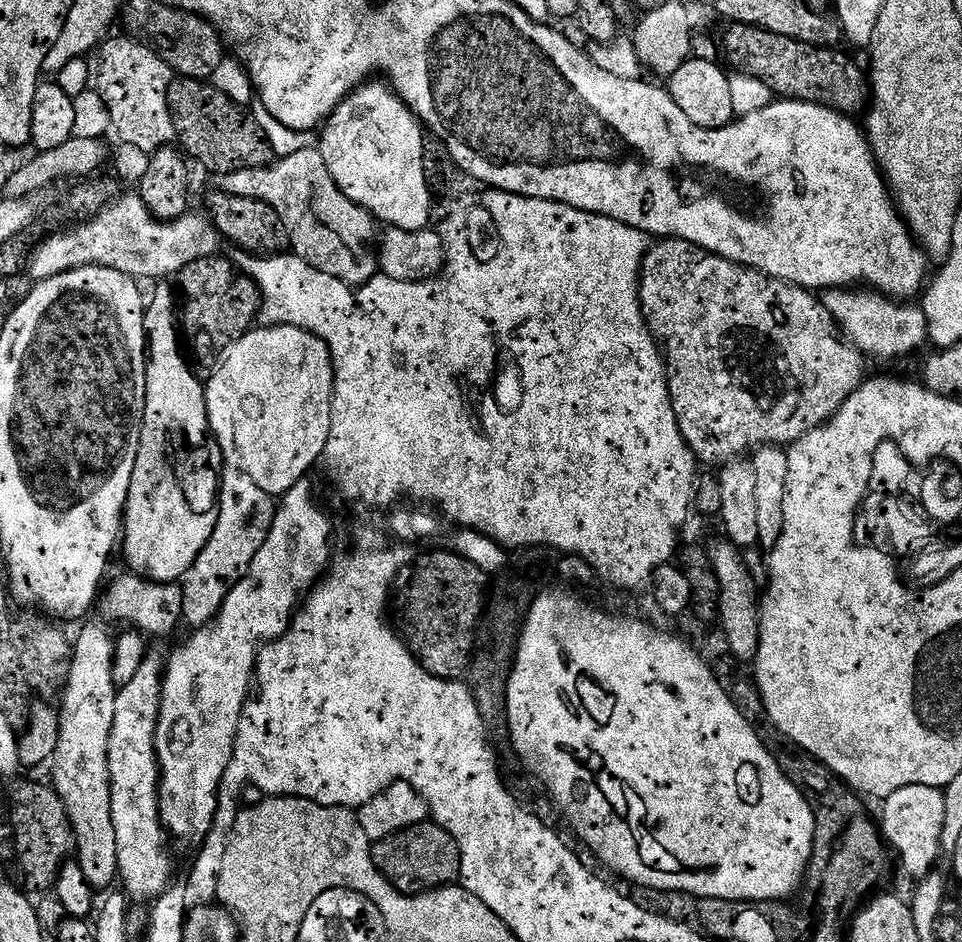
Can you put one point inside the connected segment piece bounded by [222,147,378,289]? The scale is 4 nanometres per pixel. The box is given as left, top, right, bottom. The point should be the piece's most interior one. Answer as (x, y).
(325, 229)

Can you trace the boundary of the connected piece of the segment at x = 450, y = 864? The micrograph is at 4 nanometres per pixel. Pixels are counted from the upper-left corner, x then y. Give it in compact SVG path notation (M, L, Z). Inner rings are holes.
M425 822L398 830L372 846L374 866L400 892L416 896L435 888L446 888L460 880L460 847L442 825Z

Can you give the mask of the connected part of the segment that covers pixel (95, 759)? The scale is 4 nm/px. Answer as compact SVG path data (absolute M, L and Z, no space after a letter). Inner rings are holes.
M88 624L80 632L80 637L75 637L74 647L72 649L72 665L70 666L70 674L68 675L68 682L64 685L62 699L64 702L59 706L60 717L60 733L57 738L56 750L51 756L50 764L54 768L52 770L52 780L50 779L51 787L55 788L56 792L62 798L62 802L66 806L66 814L72 823L72 832L76 836L76 851L75 855L78 857L78 863L82 874L86 874L86 882L90 882L93 890L101 890L100 888L108 888L113 883L117 883L120 871L118 870L118 837L114 834L114 814L110 808L110 762L108 761L108 751L110 750L110 730L114 726L114 706L116 705L117 687L114 682L114 650L116 645L114 643L113 633L108 633L106 629L100 624Z

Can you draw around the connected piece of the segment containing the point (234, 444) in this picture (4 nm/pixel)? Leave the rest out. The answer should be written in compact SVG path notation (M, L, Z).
M289 324L256 326L229 346L214 371L206 380L204 397L212 434L225 465L242 470L246 478L254 478L273 498L283 497L309 475L315 464L321 463L330 438L336 375L328 344L312 332Z

